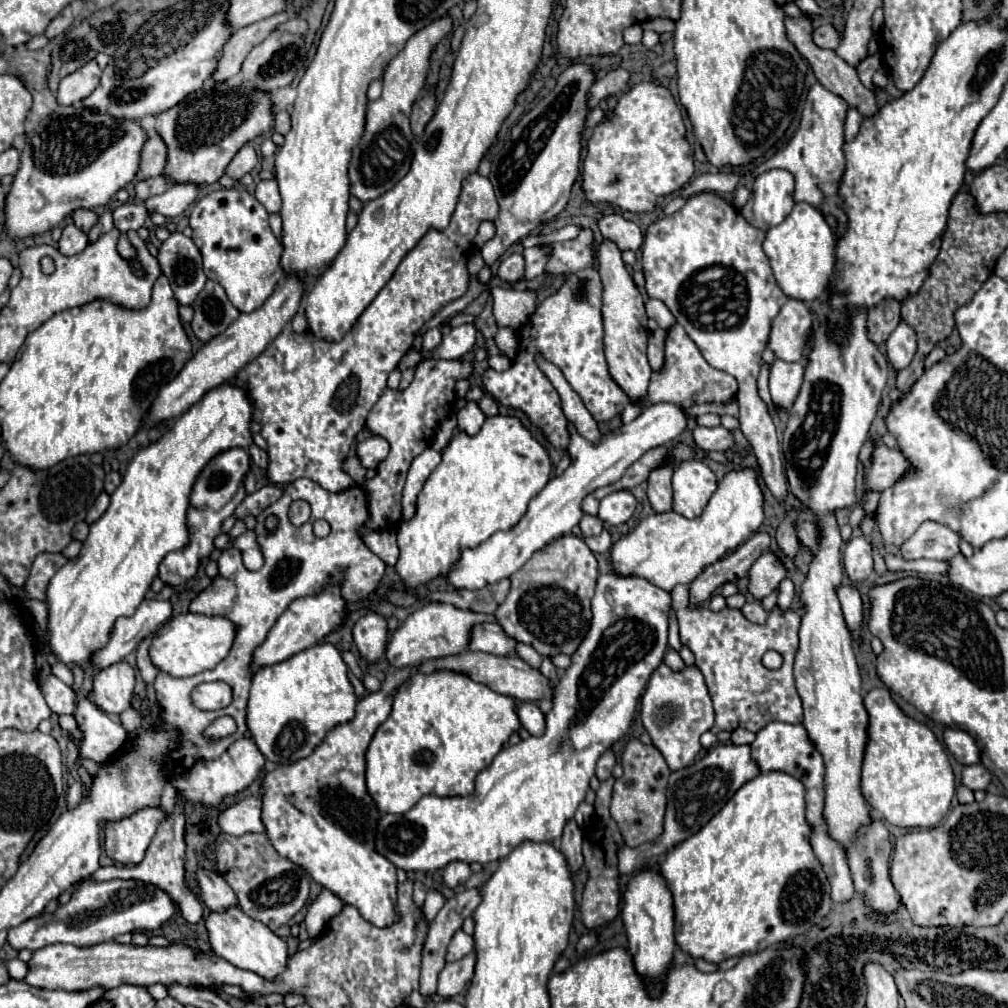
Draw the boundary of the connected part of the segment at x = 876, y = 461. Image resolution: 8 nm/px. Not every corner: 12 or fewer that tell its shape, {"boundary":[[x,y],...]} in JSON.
{"boundary":[[871,439],[865,491],[891,487],[911,465],[899,449]]}

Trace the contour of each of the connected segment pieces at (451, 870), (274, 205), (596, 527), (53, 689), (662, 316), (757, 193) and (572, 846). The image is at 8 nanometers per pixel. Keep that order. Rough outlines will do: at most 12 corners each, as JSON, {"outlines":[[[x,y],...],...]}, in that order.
{"outlines":[[[453,861],[443,869],[449,889],[463,885],[471,877],[467,863]],[[273,179],[259,181],[255,197],[269,213],[279,213],[281,197]],[[583,515],[579,527],[585,537],[599,535],[603,521],[595,515]],[[55,675],[43,685],[43,697],[57,715],[71,715],[75,691]],[[657,299],[645,303],[647,315],[655,319],[661,329],[675,323],[665,303]],[[771,169],[755,179],[741,215],[757,229],[793,209],[793,175]],[[571,819],[563,829],[561,853],[573,871],[583,865],[583,831]]]}

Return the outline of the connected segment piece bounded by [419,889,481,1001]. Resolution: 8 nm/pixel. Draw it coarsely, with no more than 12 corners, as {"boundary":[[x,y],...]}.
{"boundary":[[469,889],[445,901],[423,947],[419,993],[437,995],[447,945],[481,903]]}

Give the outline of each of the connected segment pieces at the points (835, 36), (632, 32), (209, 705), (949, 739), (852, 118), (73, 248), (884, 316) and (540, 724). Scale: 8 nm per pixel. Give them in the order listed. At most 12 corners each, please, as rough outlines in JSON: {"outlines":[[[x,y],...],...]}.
{"outlines":[[[833,25],[813,29],[813,43],[821,49],[835,49],[839,33]],[[631,25],[623,31],[629,45],[639,43],[643,37],[641,25]],[[223,681],[199,683],[193,705],[203,711],[231,703],[231,687]],[[943,731],[949,753],[961,765],[979,763],[977,743],[965,731]],[[855,109],[847,111],[845,139],[855,139],[859,133],[861,117]],[[73,223],[63,229],[59,251],[77,255],[89,245],[87,235]],[[883,299],[867,313],[873,343],[899,325],[899,301]],[[535,703],[519,705],[521,725],[539,737],[545,731],[545,717]]]}

